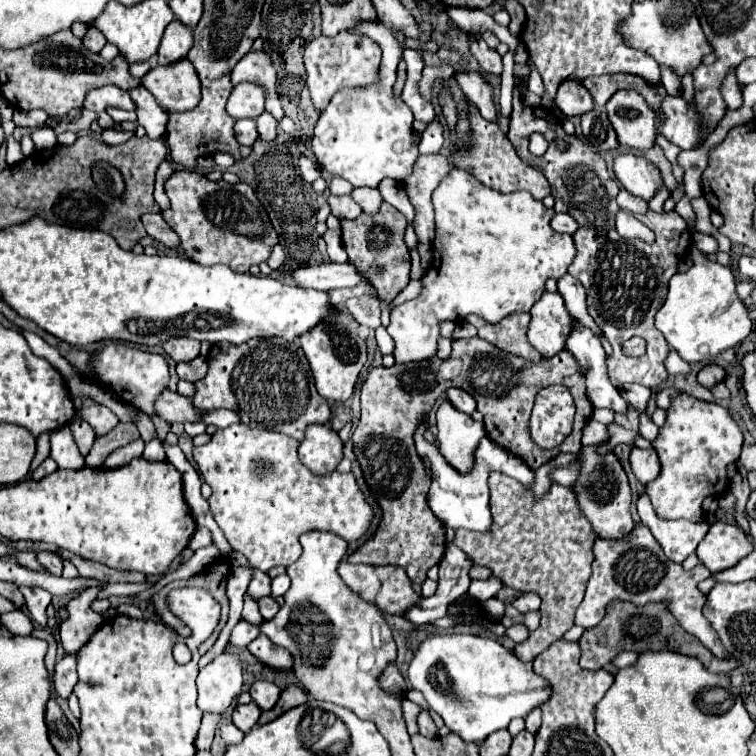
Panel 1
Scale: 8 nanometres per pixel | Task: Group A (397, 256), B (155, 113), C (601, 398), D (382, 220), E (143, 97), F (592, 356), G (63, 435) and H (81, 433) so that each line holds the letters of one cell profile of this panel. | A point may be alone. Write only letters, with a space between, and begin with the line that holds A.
A D
B E
C F
G
H

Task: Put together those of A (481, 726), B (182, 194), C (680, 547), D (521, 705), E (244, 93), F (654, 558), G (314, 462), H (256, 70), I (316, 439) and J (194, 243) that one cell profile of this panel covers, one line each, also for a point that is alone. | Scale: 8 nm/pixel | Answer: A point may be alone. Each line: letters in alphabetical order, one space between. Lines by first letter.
A D
B J
C
E
F
G I
H

